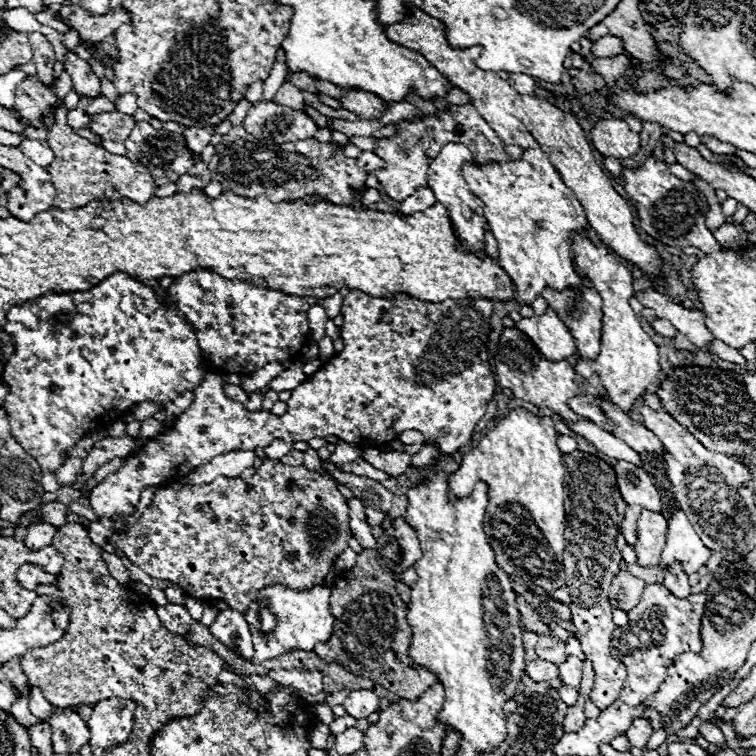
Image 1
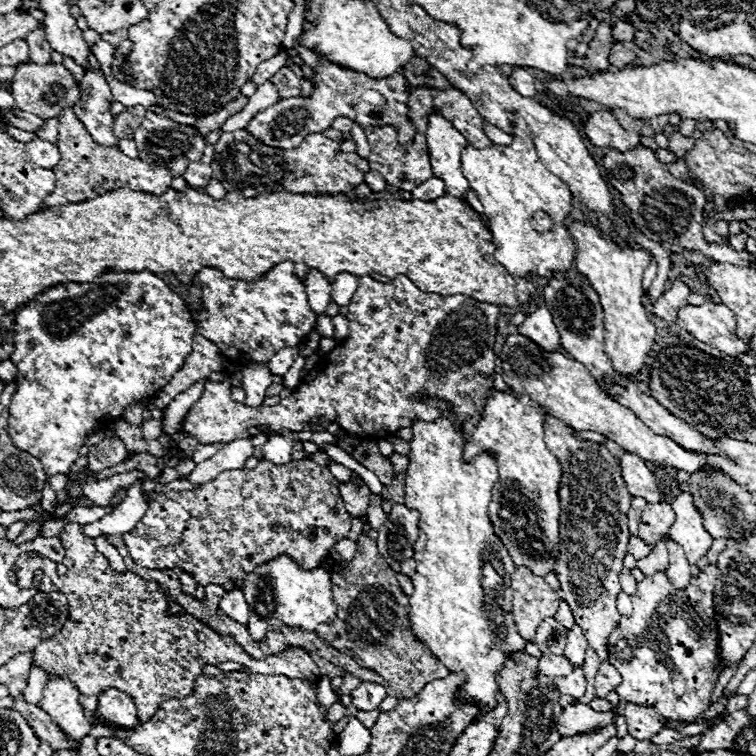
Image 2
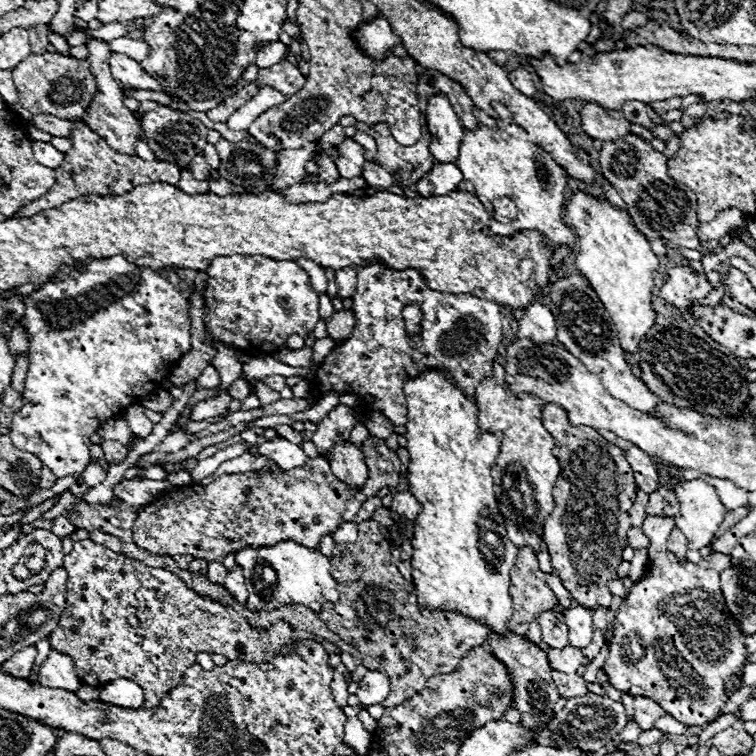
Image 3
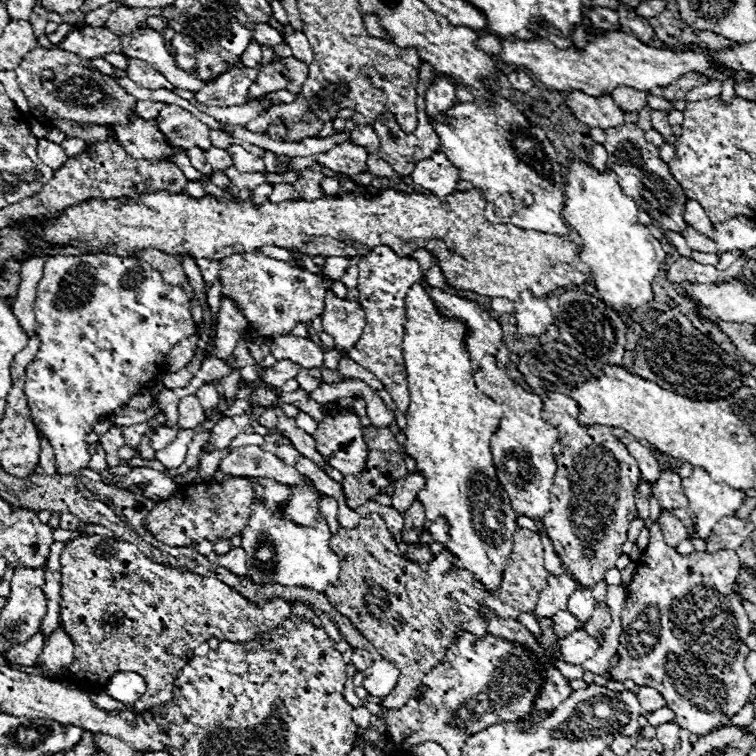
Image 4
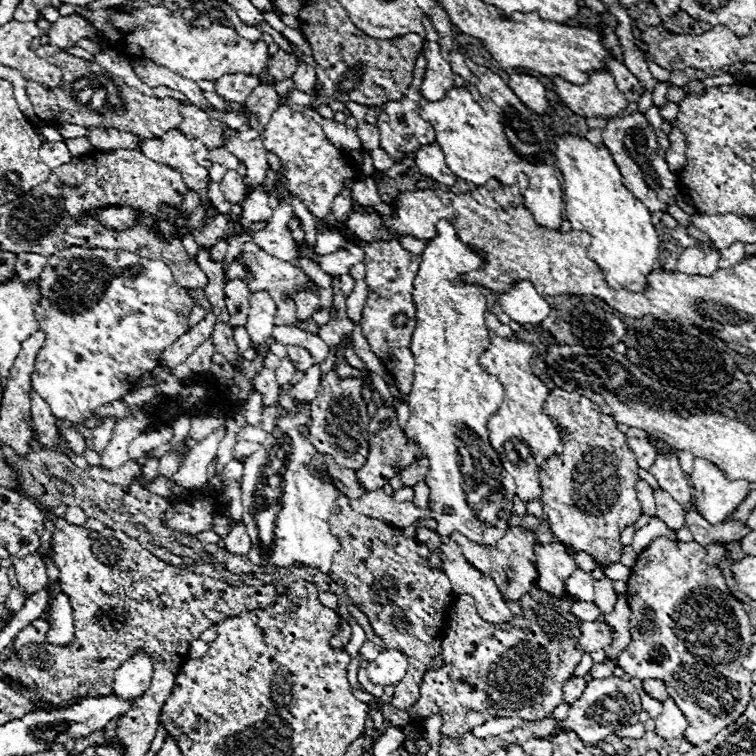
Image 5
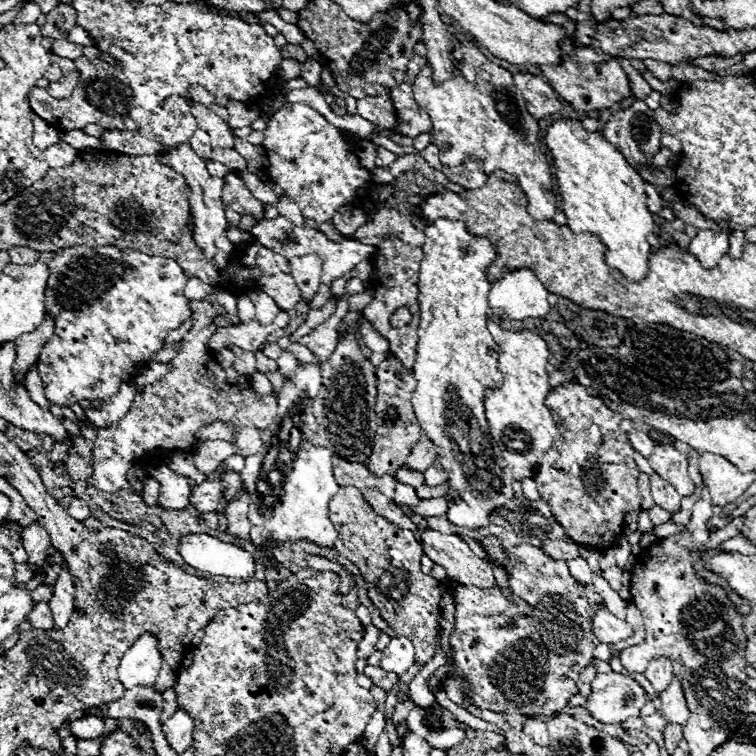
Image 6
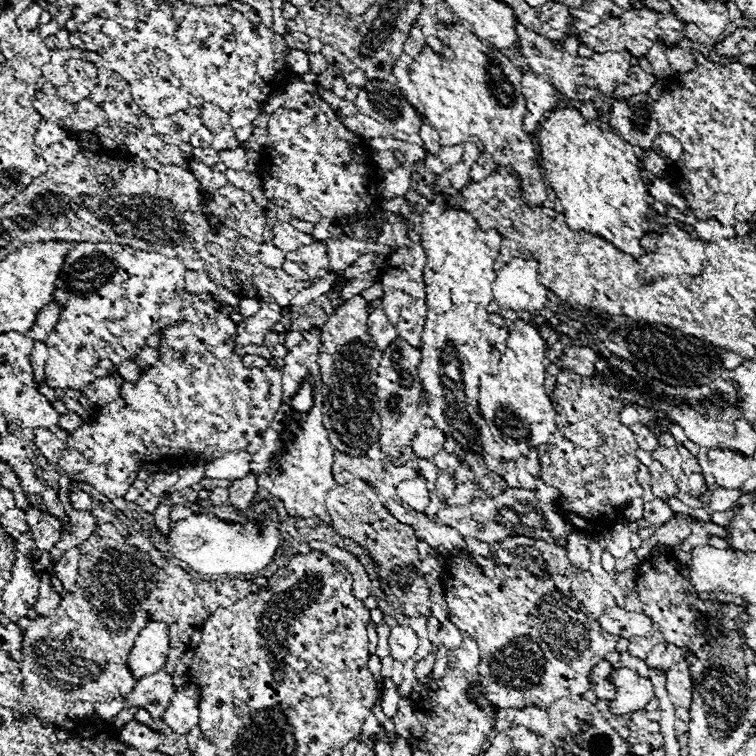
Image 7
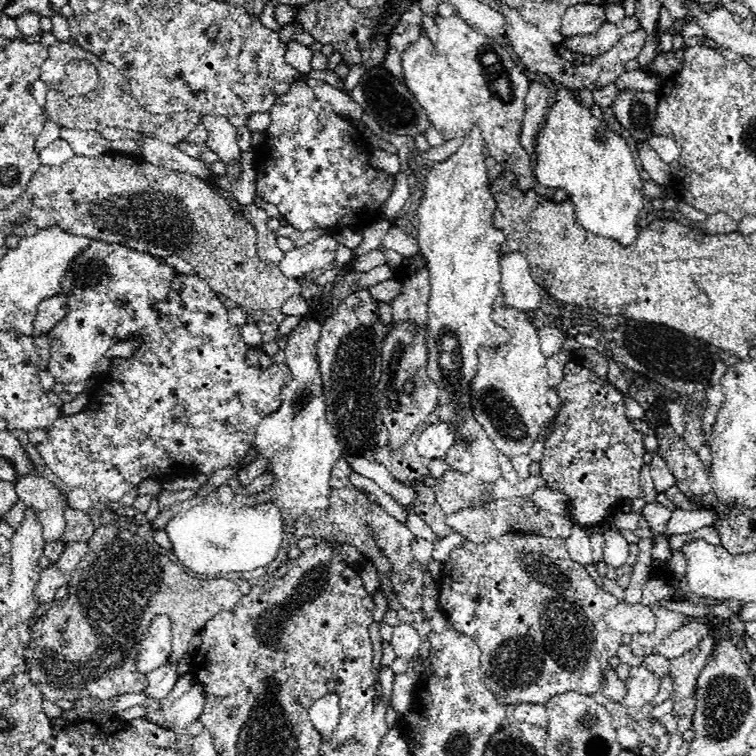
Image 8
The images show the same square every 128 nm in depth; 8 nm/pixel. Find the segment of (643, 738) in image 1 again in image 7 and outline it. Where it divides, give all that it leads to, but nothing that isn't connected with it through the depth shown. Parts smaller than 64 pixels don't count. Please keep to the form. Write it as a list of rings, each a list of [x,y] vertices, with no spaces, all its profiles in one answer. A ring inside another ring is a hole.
[[[656,644],[648,658],[646,658],[646,664],[650,668],[660,668],[660,670],[668,670],[672,664],[680,662],[680,658],[684,658],[684,650],[674,646],[674,644]]]

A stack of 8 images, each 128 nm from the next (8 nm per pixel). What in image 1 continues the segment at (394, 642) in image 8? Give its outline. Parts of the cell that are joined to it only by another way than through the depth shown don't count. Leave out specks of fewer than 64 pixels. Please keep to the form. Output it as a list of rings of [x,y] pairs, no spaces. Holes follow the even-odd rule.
[[[354,690],[344,700],[344,708],[346,708],[348,716],[352,716],[354,720],[360,720],[360,718],[368,718],[374,710],[378,710],[378,702],[380,702],[380,698],[374,692]]]

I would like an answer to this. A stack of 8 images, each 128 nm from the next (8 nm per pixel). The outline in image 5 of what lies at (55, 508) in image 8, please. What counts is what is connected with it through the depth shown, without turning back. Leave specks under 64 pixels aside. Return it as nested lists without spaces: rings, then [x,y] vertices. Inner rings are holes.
[[[38,554],[26,556],[22,560],[12,560],[14,568],[16,568],[16,580],[18,580],[18,590],[26,594],[26,598],[30,598],[34,592],[44,590],[44,562]]]

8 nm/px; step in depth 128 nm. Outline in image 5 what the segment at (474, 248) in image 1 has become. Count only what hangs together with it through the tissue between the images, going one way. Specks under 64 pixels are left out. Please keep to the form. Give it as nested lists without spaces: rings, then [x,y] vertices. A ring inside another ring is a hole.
[[[424,20],[426,30],[426,42],[424,42],[424,56],[428,60],[428,68],[422,80],[422,96],[430,102],[442,100],[446,92],[454,84],[454,72],[450,70],[450,64],[442,58],[440,46],[438,46],[438,34],[432,28],[430,20]]]

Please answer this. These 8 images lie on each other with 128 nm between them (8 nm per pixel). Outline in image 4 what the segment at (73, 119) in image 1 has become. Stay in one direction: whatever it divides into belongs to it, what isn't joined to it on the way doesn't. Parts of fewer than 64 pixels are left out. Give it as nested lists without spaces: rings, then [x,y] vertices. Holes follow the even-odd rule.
[[[86,26],[84,30],[70,32],[60,42],[60,48],[74,52],[88,60],[104,58],[110,52],[122,52],[120,36],[116,36],[108,28],[92,28],[92,26]],[[132,116],[132,122],[128,126],[108,126],[112,130],[112,138],[132,154],[132,158],[152,158],[152,160],[164,160],[168,154],[176,154],[172,150],[154,120],[146,122],[138,116]]]

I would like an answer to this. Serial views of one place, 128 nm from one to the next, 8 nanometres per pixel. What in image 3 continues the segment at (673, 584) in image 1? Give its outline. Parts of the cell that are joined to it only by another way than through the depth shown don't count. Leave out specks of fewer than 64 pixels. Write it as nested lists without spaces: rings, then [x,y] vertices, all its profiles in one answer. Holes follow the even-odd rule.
[[[672,528],[672,534],[668,536],[666,548],[668,548],[672,554],[676,554],[676,558],[680,558],[680,562],[686,560],[686,548],[688,548],[688,544],[686,544],[684,534],[682,534],[678,528]]]

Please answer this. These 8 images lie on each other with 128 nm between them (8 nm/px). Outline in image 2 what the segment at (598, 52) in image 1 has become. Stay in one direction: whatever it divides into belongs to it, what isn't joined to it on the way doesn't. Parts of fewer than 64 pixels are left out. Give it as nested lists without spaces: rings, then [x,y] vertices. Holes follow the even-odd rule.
[[[618,22],[612,28],[612,40],[614,40],[614,44],[616,42],[630,42],[630,40],[634,40],[634,26],[628,24],[628,22]]]

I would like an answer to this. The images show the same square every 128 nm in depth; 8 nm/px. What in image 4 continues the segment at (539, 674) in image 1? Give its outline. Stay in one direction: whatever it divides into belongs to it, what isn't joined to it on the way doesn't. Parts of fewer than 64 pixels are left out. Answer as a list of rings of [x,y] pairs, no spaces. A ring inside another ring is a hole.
[[[574,630],[566,640],[558,642],[558,648],[560,648],[562,660],[576,666],[576,664],[582,664],[588,658],[592,658],[598,652],[600,642],[590,638],[586,634],[586,630]]]

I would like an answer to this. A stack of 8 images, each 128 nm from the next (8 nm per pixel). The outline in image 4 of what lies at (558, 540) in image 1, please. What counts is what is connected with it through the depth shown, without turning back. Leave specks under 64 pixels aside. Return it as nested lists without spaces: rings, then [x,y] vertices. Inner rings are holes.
[[[486,354],[480,360],[480,370],[474,374],[474,380],[492,380],[490,384],[484,384],[486,392],[496,402],[502,402],[504,416],[502,422],[492,436],[492,458],[496,462],[496,476],[504,484],[508,498],[512,502],[512,510],[518,516],[528,516],[532,520],[542,520],[542,514],[550,508],[550,488],[556,474],[556,460],[552,454],[552,446],[558,442],[558,430],[554,426],[548,426],[540,412],[542,412],[542,400],[536,394],[526,392],[520,388],[512,378],[508,378],[506,372],[502,372],[496,366],[496,358]],[[516,462],[516,464],[506,464]]]

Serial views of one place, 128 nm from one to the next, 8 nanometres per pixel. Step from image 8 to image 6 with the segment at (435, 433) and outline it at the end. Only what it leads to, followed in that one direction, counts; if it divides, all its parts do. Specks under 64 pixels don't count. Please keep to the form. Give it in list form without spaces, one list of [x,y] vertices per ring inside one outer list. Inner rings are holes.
[[[422,436],[422,438],[416,442],[416,446],[412,448],[412,454],[408,456],[408,462],[406,462],[406,464],[408,464],[410,470],[426,472],[426,470],[432,466],[434,458],[436,458],[434,444],[432,444],[426,436]]]

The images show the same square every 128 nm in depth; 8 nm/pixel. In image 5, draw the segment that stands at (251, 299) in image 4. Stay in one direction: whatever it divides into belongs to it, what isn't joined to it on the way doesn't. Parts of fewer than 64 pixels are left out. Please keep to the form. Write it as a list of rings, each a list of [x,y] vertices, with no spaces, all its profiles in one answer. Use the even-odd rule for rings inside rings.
[[[260,250],[258,254],[246,254],[246,252],[242,252],[242,254],[238,254],[236,258],[248,268],[248,276],[242,278],[244,282],[248,282],[248,286],[250,286],[248,290],[250,290],[250,292],[260,292],[260,290],[264,290],[264,292],[268,292],[268,294],[272,296],[272,300],[274,300],[274,304],[276,304],[276,316],[274,316],[274,324],[276,324],[276,326],[282,326],[282,324],[292,326],[292,324],[296,322],[294,294],[296,294],[300,288],[304,288],[304,290],[316,290],[316,294],[318,294],[316,284],[314,284],[302,270],[298,270],[296,266],[292,266],[290,262],[284,262],[284,260],[276,258],[276,256],[266,254],[264,250]]]

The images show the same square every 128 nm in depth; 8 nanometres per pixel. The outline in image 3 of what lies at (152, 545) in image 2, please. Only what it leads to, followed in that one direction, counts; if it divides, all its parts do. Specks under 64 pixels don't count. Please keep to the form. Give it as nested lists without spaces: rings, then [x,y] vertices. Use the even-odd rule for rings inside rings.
[[[368,436],[362,444],[364,462],[368,462],[368,482],[360,492],[350,492],[343,482],[330,472],[330,462],[324,456],[310,458],[304,466],[294,470],[272,470],[266,474],[222,474],[208,486],[178,486],[152,504],[144,506],[140,516],[134,522],[132,538],[134,544],[150,554],[160,556],[192,556],[204,562],[222,562],[230,552],[240,552],[244,546],[262,548],[272,546],[276,542],[294,540],[302,546],[314,550],[324,534],[334,534],[342,522],[354,520],[360,506],[370,498],[376,496],[380,488],[396,486],[400,480],[400,460],[394,450],[386,446],[384,440]]]

